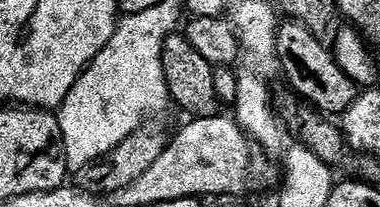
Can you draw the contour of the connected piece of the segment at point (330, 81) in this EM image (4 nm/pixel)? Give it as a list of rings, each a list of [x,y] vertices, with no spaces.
[[[297,21],[284,23],[275,32],[275,51],[280,71],[287,76],[292,91],[316,111],[327,116],[341,116],[358,98],[359,87],[337,64],[334,53],[323,46],[324,39]]]

